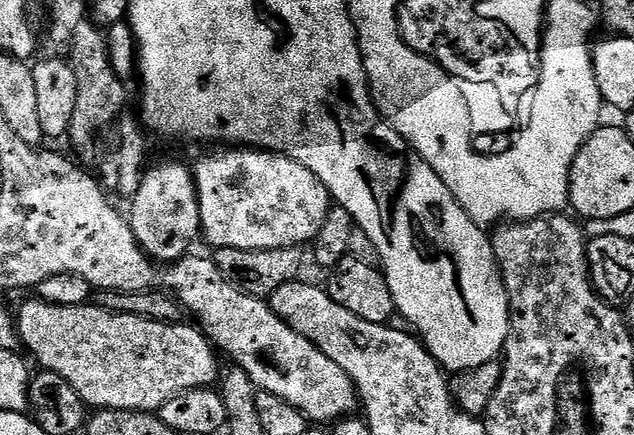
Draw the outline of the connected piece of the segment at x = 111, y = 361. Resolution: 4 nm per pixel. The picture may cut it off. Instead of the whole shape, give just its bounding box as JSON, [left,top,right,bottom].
[18,298,221,413]

